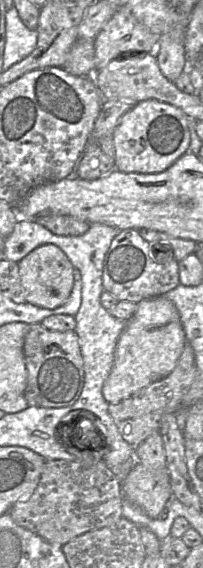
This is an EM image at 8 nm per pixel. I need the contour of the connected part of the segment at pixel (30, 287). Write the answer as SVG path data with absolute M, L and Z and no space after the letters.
M41 245L23 258L18 265L26 303L43 309L56 309L68 301L74 284L75 268L58 246Z

